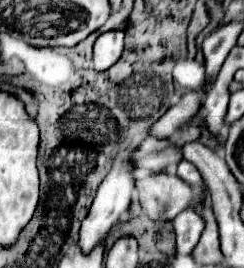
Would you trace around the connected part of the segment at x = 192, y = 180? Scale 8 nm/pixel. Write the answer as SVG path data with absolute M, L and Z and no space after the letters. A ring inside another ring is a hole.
M181 160L181 162L179 162L179 168L177 168L177 176L179 176L181 180L185 180L187 184L195 184L195 186L199 186L199 188L201 188L203 178L201 178L199 170L197 170L191 162Z

